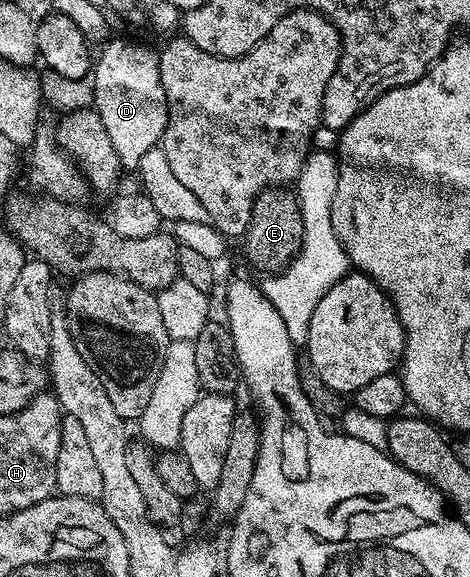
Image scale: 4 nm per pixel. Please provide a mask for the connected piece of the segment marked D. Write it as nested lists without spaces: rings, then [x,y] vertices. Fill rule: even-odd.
[[[114,38],[101,49],[92,73],[94,109],[106,127],[121,165],[134,170],[142,156],[163,139],[168,123],[168,101],[162,88],[159,57],[146,46]]]

